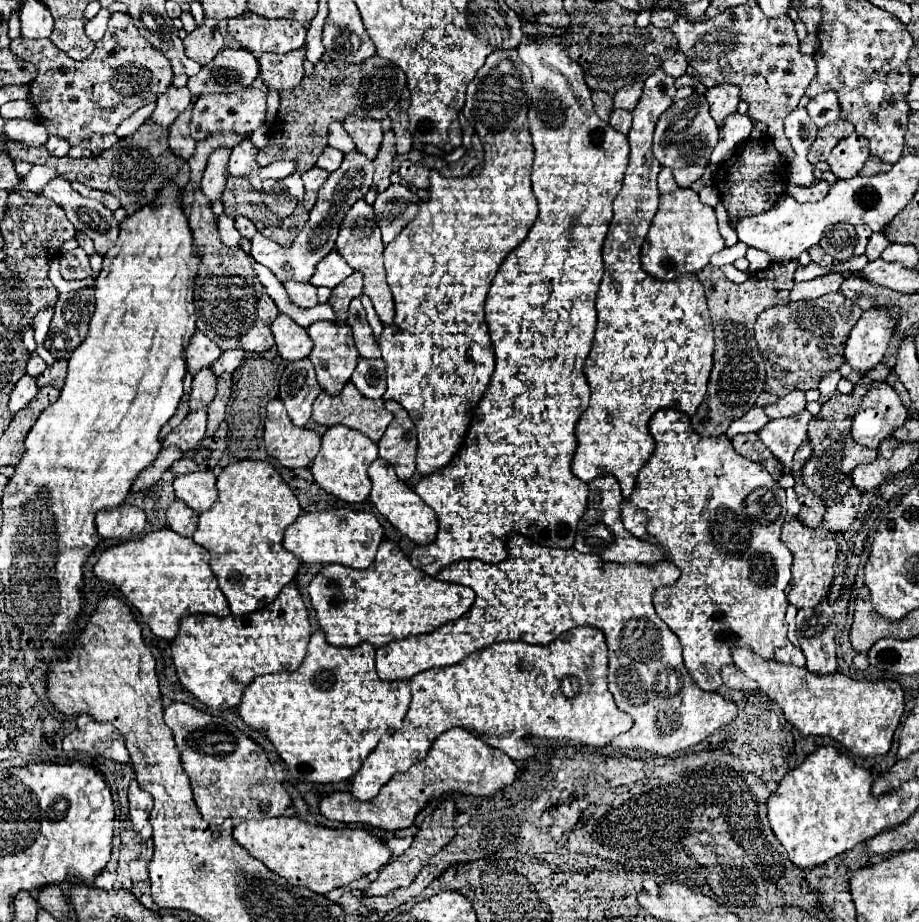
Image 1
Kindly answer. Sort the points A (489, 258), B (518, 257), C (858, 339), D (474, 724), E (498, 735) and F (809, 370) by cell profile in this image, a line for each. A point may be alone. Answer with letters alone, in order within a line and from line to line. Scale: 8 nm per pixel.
A
B
C
D E
F

